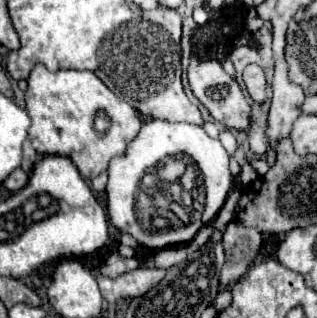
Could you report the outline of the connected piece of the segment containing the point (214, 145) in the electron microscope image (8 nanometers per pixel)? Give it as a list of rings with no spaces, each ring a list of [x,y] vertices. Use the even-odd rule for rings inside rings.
[[[146,121],[140,129],[140,133],[128,143],[128,149],[124,155],[114,157],[110,161],[110,179],[108,179],[108,187],[106,187],[106,197],[108,197],[108,217],[112,221],[114,227],[118,227],[122,233],[130,233],[134,235],[142,245],[152,247],[152,249],[164,249],[170,245],[180,245],[180,243],[188,243],[192,241],[192,237],[198,233],[198,229],[202,225],[208,225],[220,211],[220,207],[226,201],[228,191],[232,189],[234,177],[230,175],[228,169],[228,161],[230,155],[228,151],[222,147],[222,143],[218,139],[212,139],[206,135],[206,131],[198,125],[190,125],[190,123],[168,123],[168,121]],[[168,155],[190,155],[196,165],[200,167],[202,179],[204,179],[204,187],[206,187],[206,205],[202,211],[202,217],[197,222],[191,222],[187,225],[180,227],[180,229],[160,229],[160,231],[148,231],[144,229],[138,219],[136,219],[136,191],[140,185],[142,175],[146,173],[146,169],[154,167],[158,161],[162,161]]]

